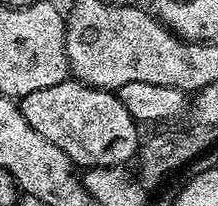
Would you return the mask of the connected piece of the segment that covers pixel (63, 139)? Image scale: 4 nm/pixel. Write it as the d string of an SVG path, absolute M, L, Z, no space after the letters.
M69 77L58 85L50 85L50 89L34 89L34 93L26 93L18 100L18 106L22 117L26 117L50 145L58 145L80 169L123 168L124 163L137 158L142 146L141 128L126 105L122 105L119 94L88 87L79 79Z

